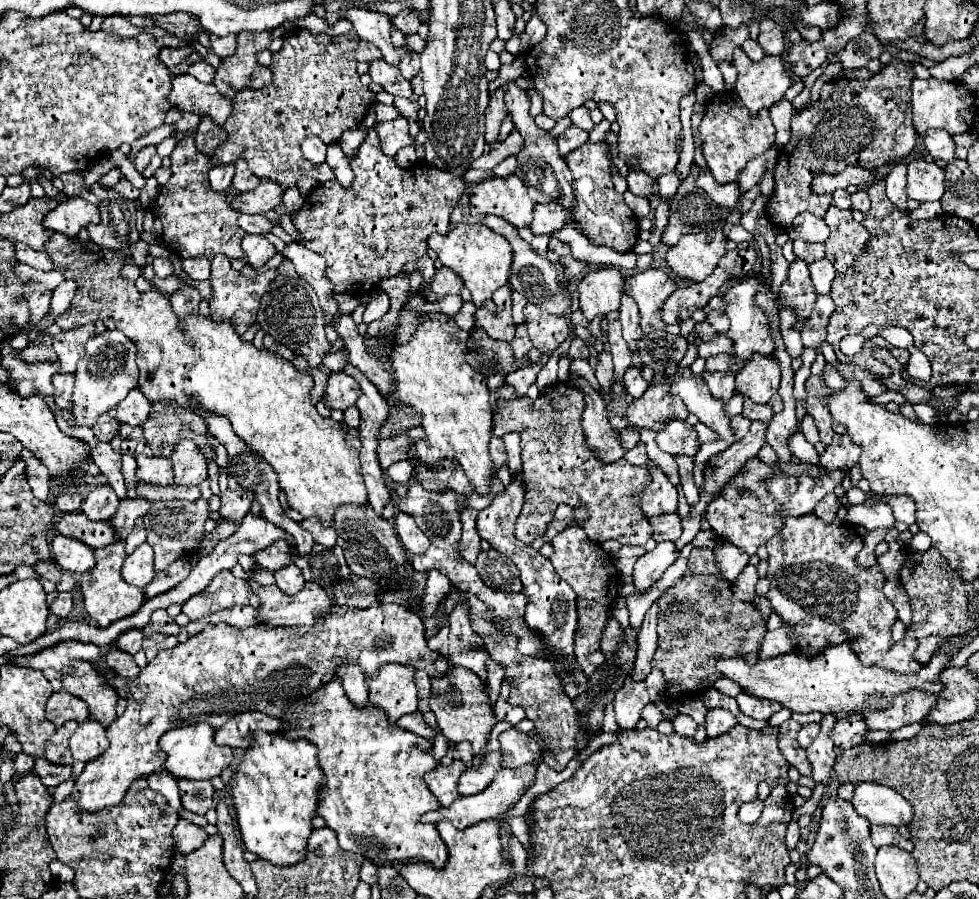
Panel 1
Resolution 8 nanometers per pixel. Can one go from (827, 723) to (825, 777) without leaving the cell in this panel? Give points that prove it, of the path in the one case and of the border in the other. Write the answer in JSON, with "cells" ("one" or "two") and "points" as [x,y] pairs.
{"cells":"one","points":[[819,759]]}

